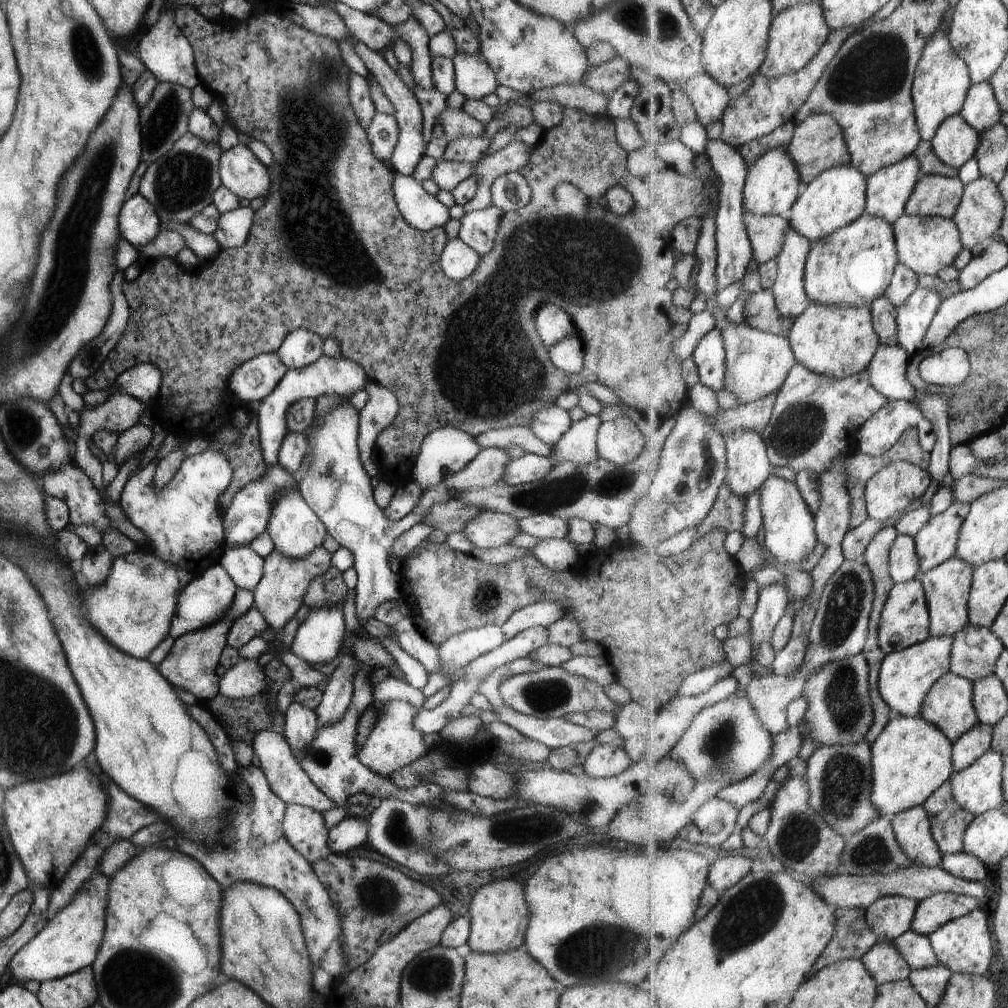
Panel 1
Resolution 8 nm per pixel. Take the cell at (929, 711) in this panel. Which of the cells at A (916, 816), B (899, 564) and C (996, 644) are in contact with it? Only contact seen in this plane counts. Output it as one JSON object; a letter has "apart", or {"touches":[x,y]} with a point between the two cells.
{"A":"apart","B":"apart","C":{"touches":[962,676]}}

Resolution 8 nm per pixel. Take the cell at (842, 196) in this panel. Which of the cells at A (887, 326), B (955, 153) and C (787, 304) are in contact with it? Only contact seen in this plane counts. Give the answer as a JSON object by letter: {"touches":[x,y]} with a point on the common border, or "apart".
{"A":"apart","B":"apart","C":{"touches":[800,233]}}

